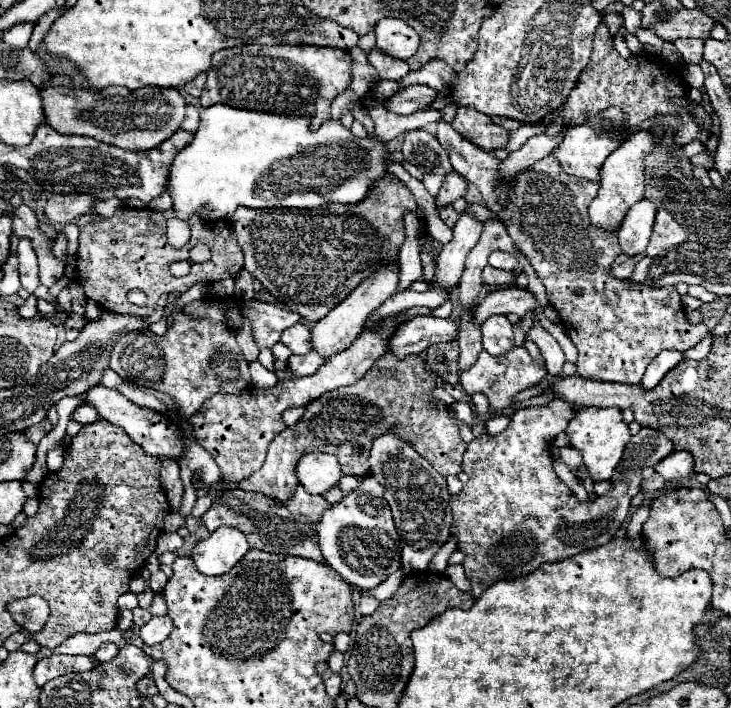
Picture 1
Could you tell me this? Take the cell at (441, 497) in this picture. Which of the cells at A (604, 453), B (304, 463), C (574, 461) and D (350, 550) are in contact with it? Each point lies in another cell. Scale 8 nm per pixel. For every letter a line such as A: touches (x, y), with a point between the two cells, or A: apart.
A: apart
B: apart
C: apart
D: touches (392, 517)

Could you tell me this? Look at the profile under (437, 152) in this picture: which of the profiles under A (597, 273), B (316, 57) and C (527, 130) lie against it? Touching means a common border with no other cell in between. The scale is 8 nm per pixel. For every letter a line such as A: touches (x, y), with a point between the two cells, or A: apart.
A: touches (444, 149)
B: apart
C: apart

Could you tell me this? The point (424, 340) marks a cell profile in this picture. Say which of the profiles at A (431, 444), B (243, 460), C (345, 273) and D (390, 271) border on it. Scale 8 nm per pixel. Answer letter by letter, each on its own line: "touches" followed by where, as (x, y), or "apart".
A: touches (401, 357)
B: touches (389, 337)
C: apart
D: apart

